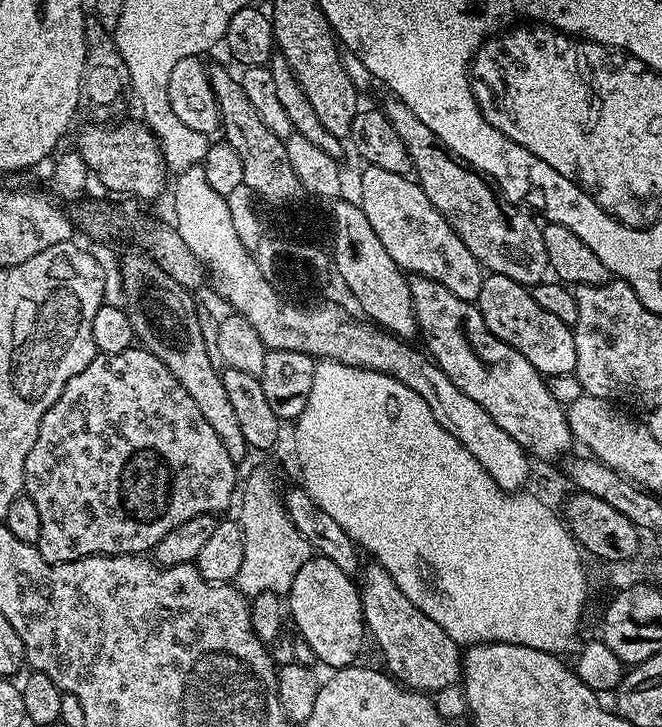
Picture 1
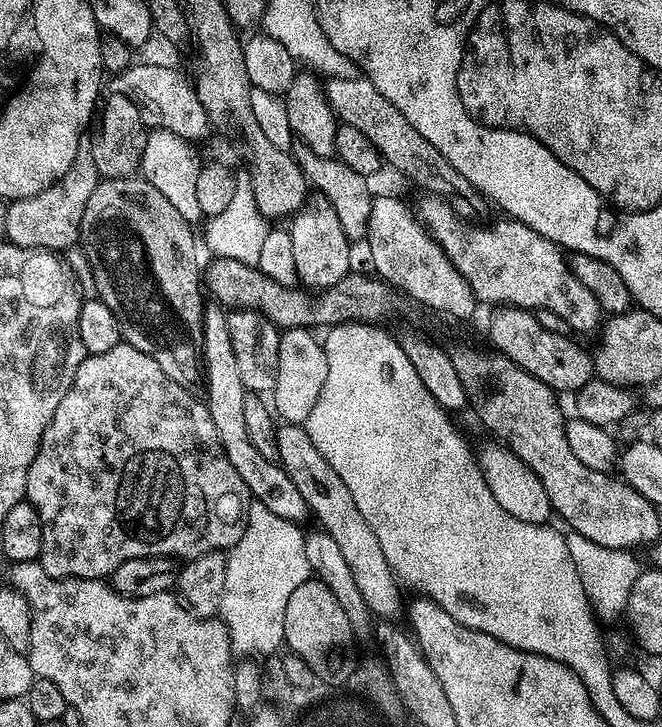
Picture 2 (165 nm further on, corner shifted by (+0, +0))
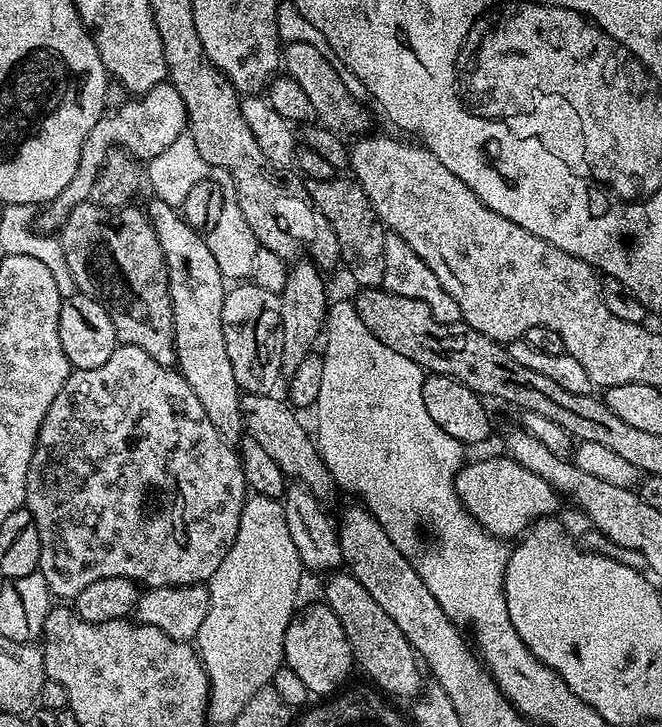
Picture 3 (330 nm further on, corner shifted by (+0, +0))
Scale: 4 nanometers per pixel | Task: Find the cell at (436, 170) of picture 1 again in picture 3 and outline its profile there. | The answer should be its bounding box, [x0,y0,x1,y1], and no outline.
[282,42,372,138]

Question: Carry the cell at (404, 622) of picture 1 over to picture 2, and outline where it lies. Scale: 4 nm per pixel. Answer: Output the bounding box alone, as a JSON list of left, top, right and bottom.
[276,424,402,622]

